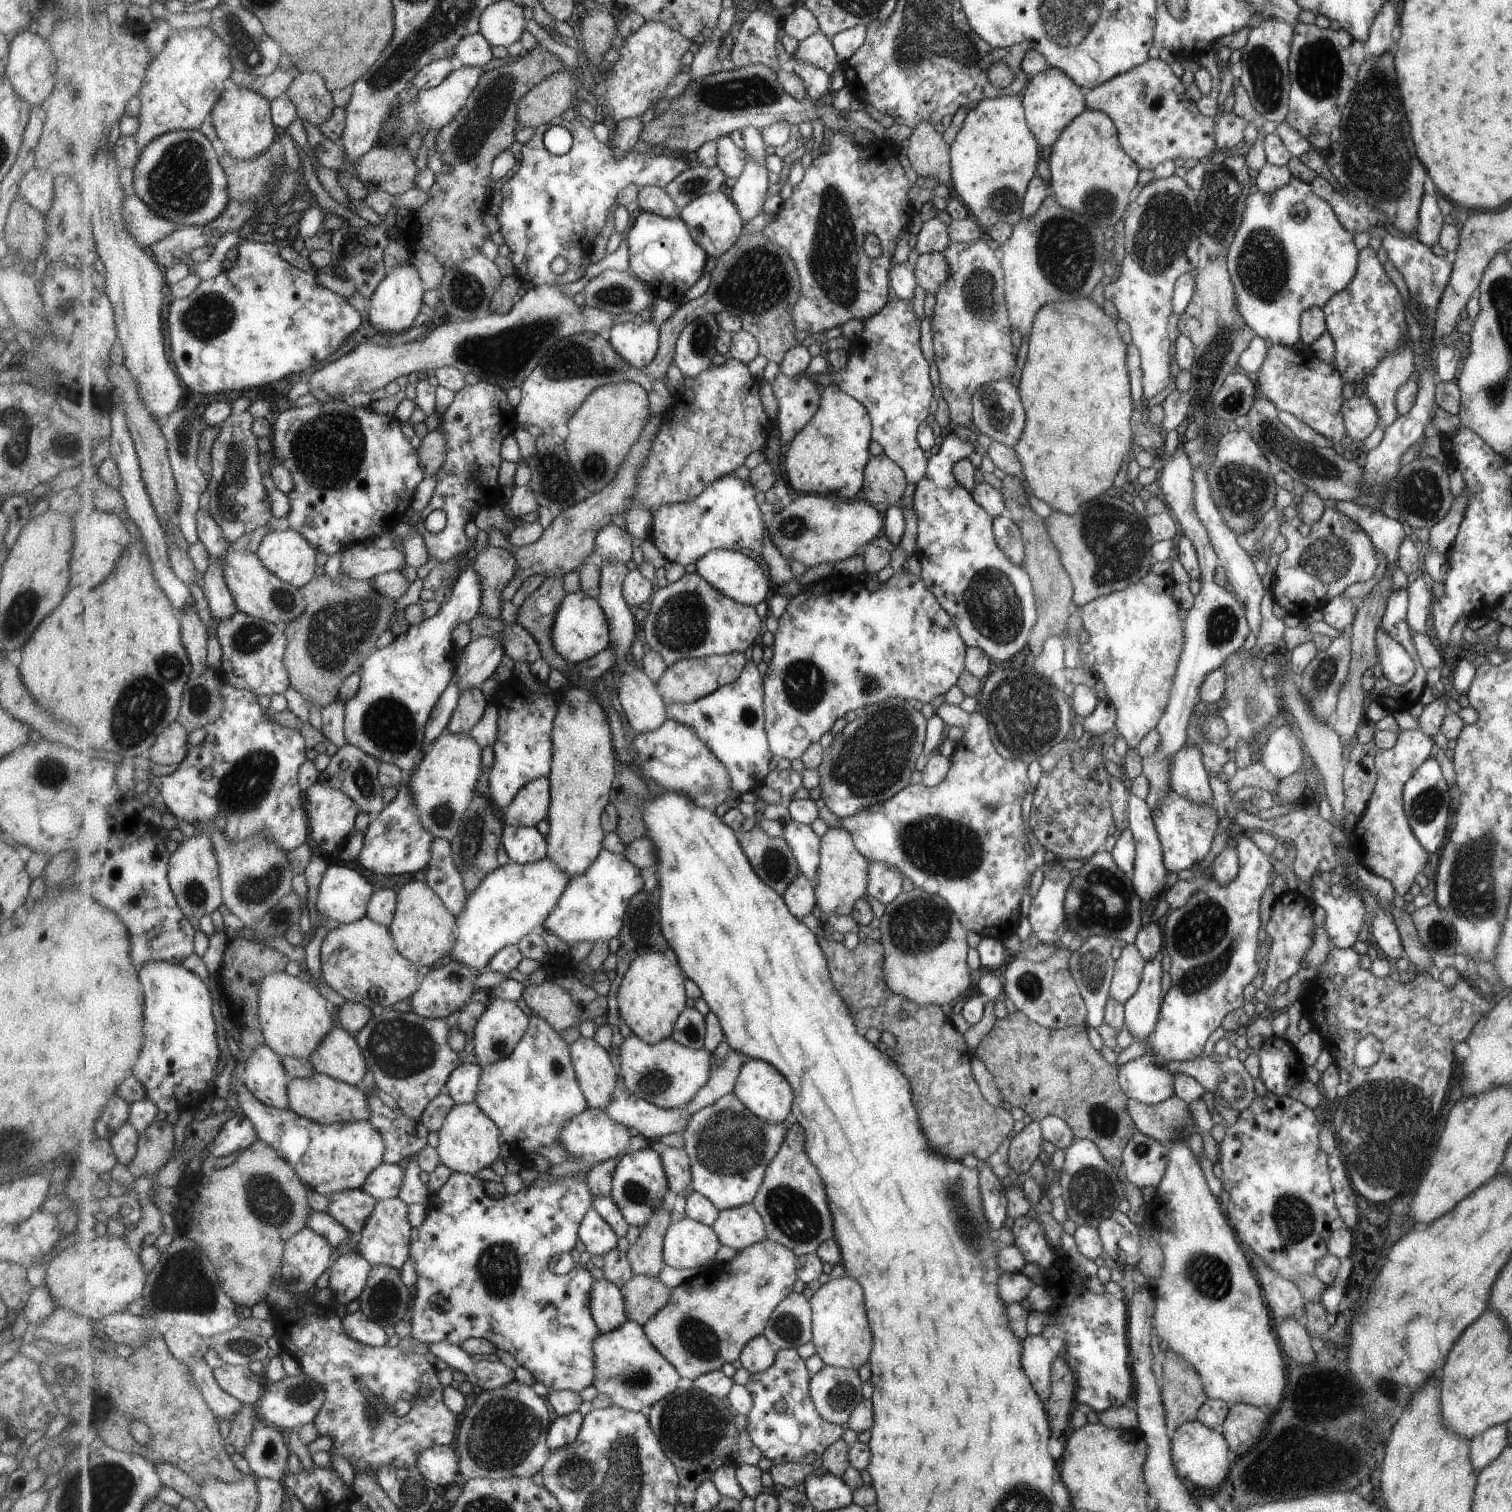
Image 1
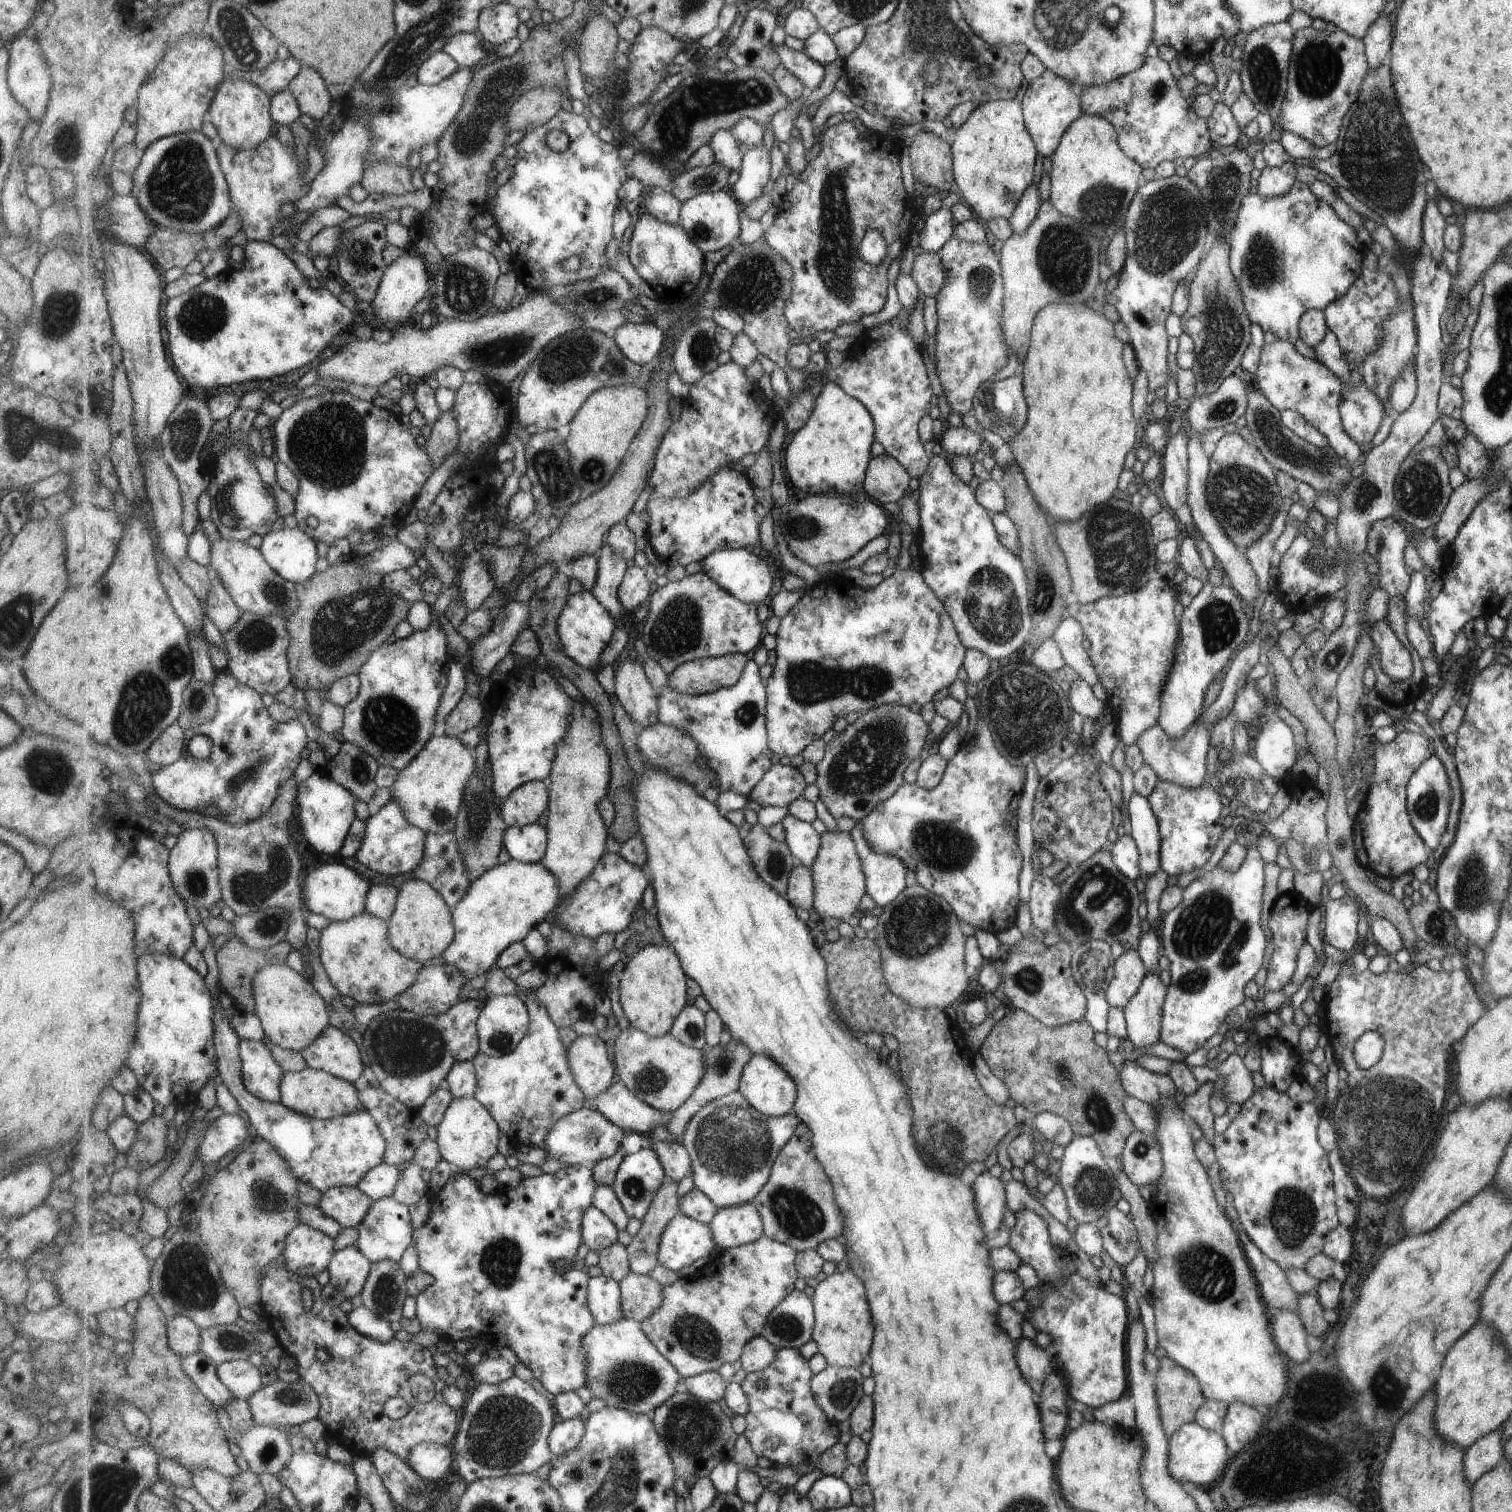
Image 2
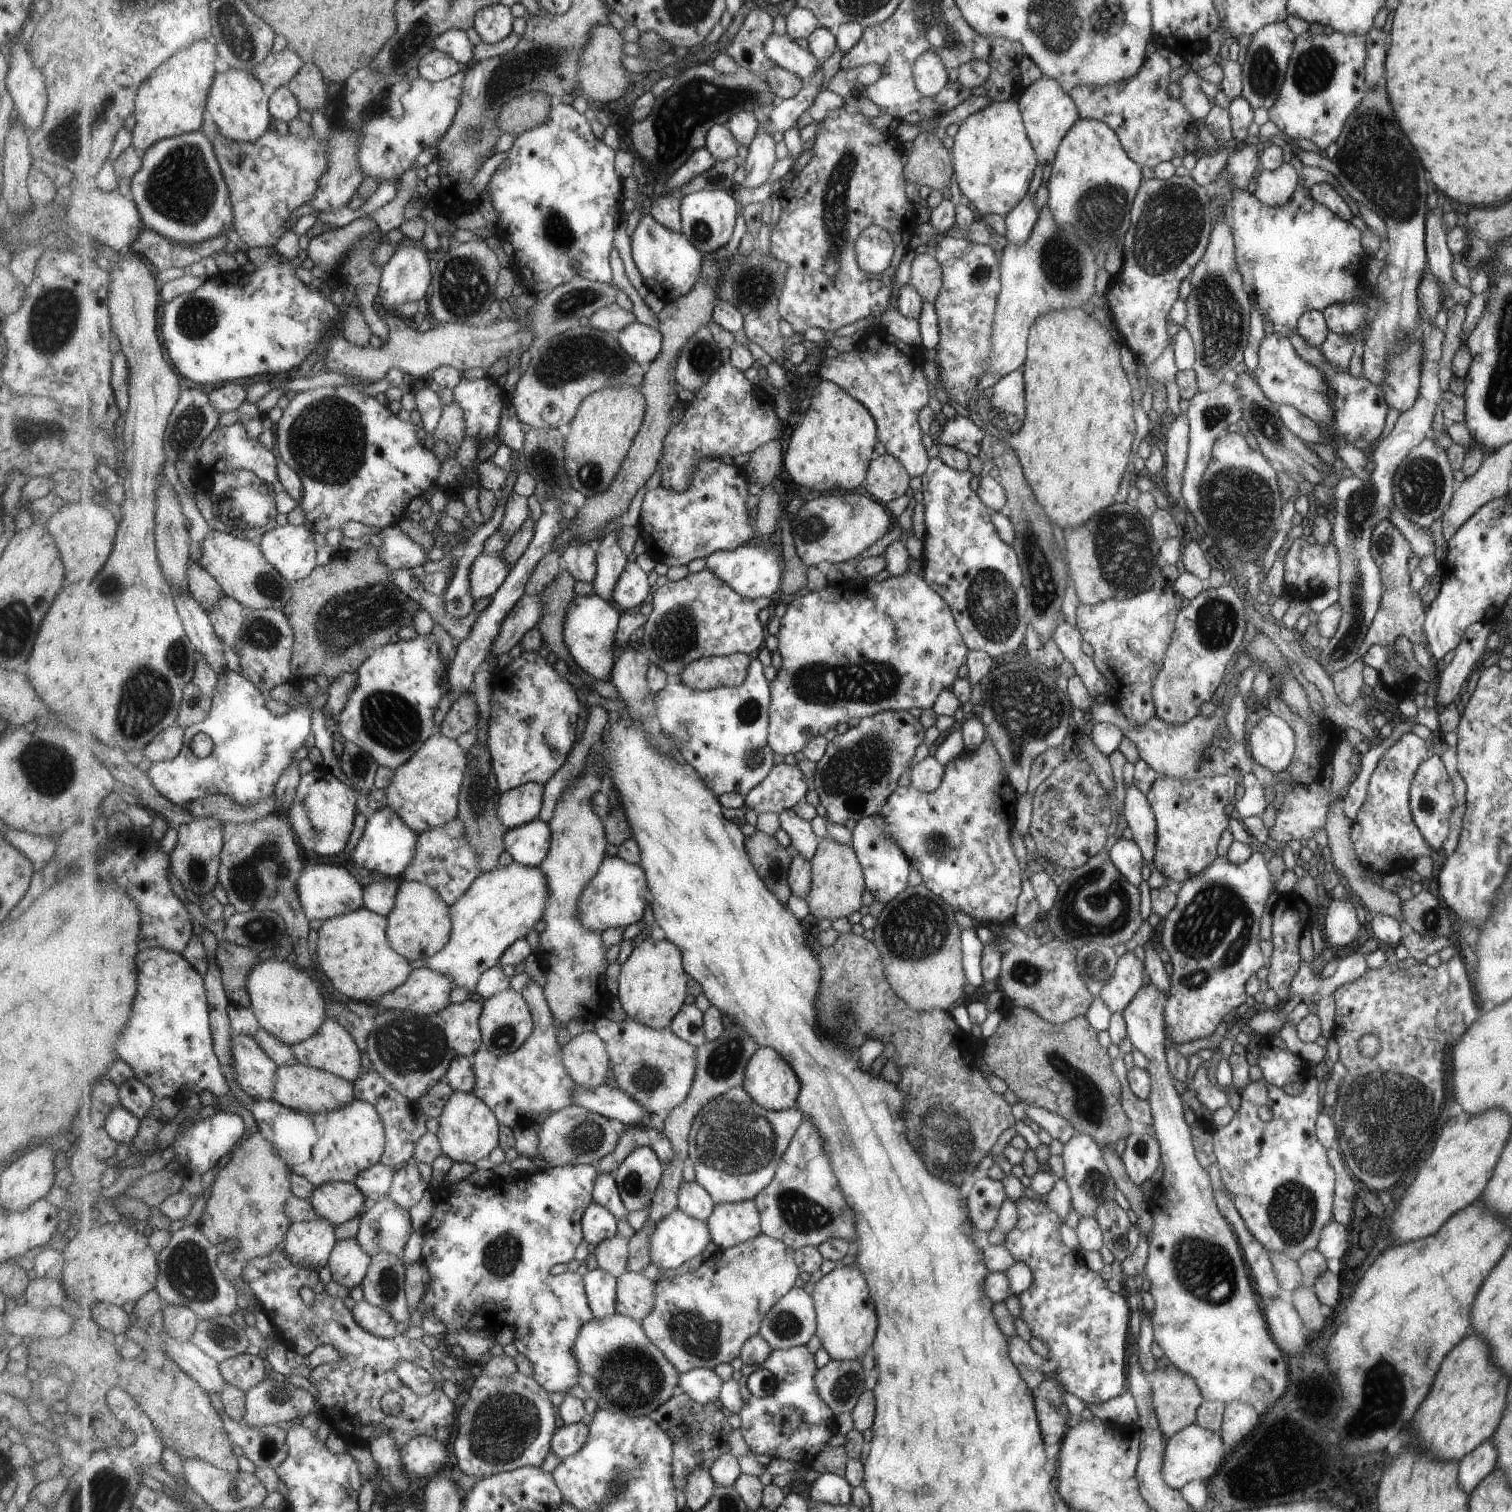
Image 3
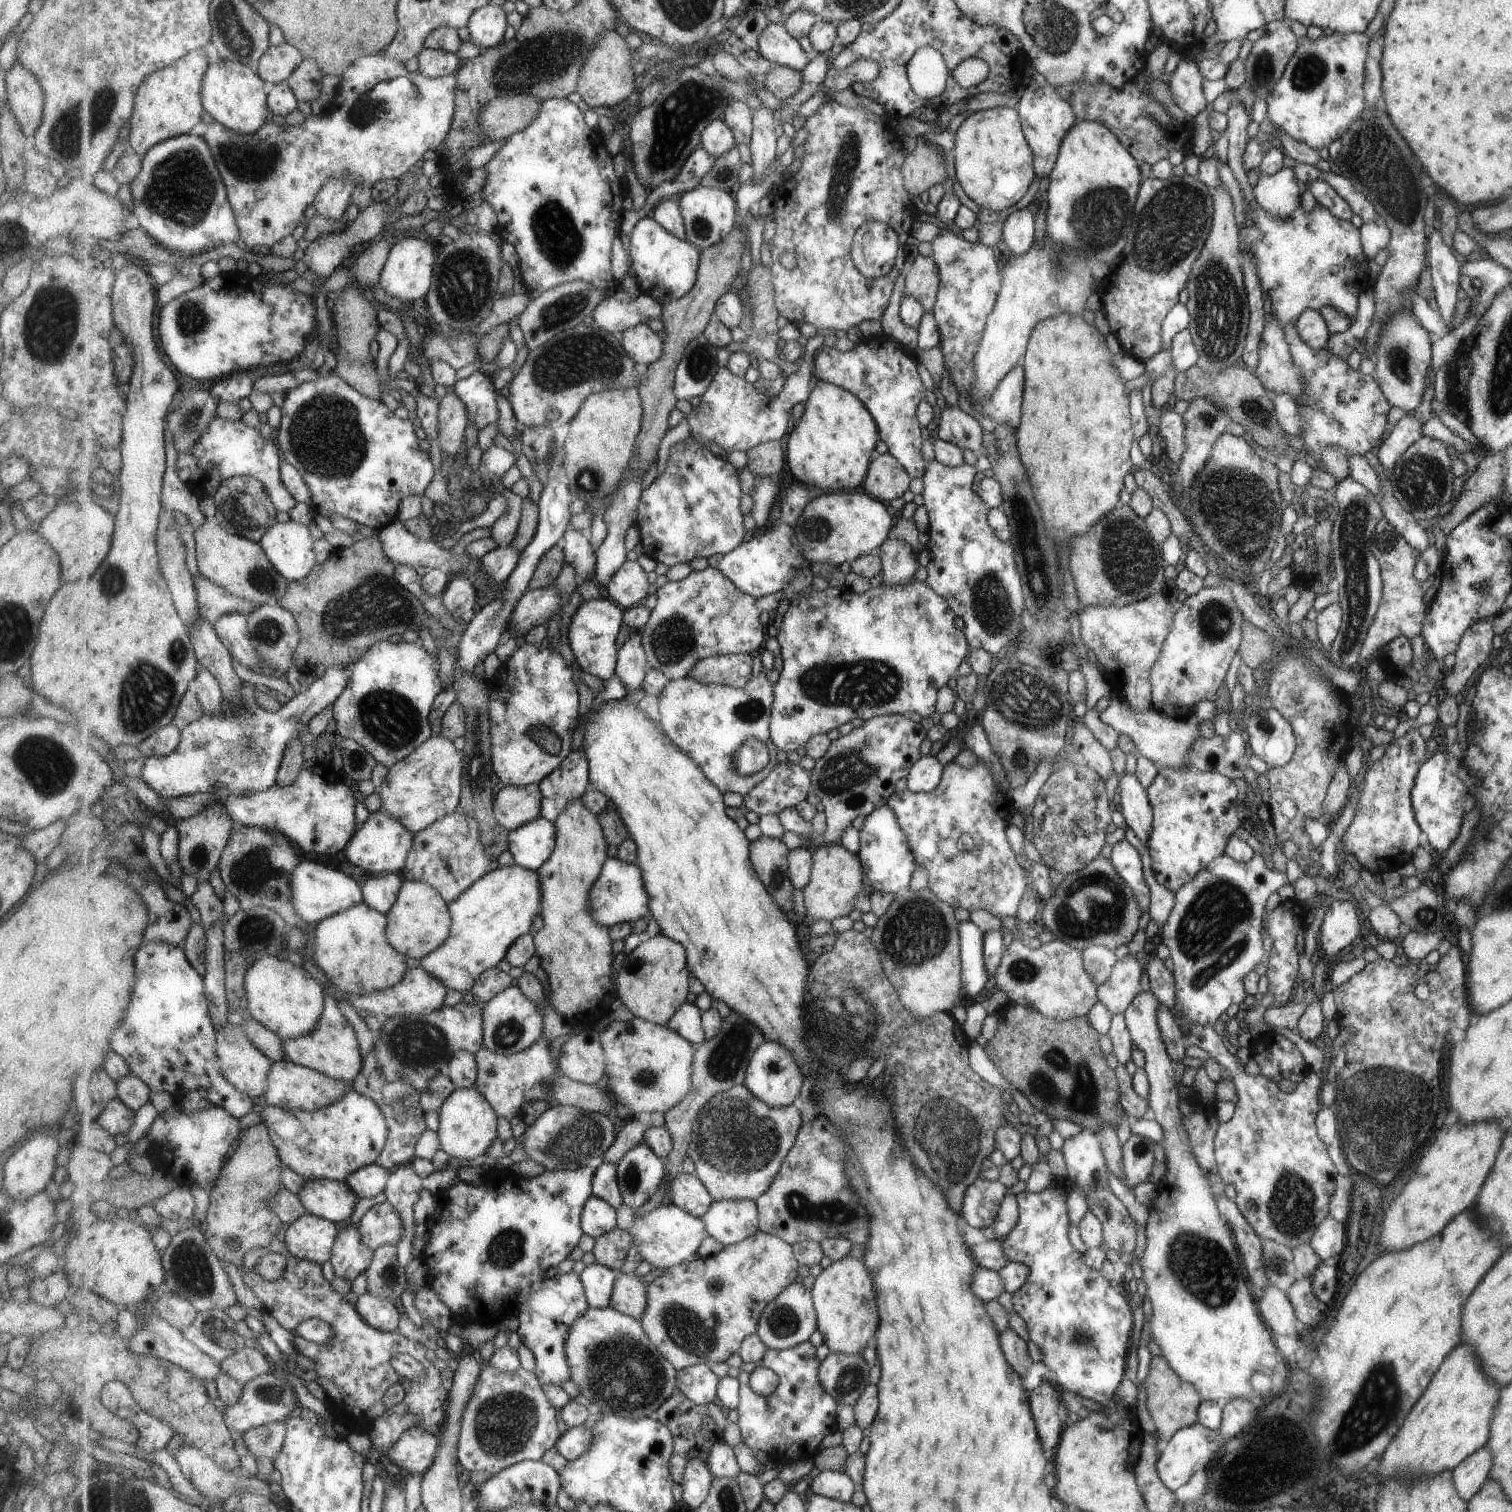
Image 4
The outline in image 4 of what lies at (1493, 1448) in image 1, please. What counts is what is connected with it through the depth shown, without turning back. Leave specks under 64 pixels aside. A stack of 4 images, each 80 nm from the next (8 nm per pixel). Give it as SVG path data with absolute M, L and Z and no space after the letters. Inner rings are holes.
M1484 1446L1451 1469L1457 1494L1469 1500L1484 1484L1492 1466L1492 1453Z

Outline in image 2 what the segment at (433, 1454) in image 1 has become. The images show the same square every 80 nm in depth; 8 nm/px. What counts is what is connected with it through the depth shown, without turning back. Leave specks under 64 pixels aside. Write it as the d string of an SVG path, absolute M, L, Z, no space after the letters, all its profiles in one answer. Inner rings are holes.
M423 1441L411 1451L407 1462L423 1478L437 1483L455 1467L454 1451L439 1443Z

